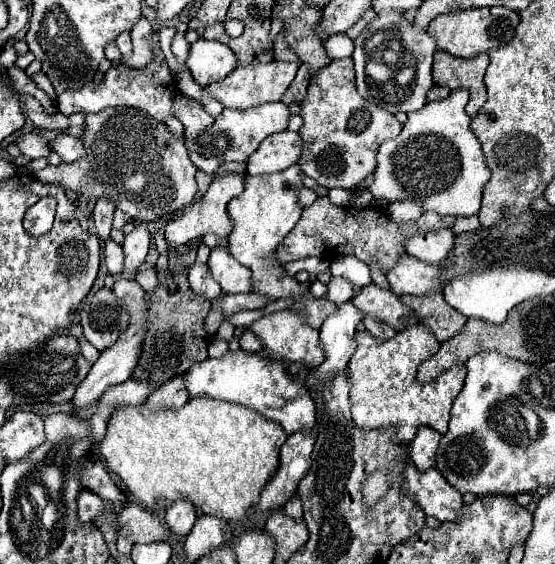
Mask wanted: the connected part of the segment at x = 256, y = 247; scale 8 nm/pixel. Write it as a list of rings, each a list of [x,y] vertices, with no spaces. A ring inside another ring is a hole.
[[[292,165],[286,171],[268,173],[268,175],[246,175],[246,187],[244,193],[234,197],[228,203],[228,217],[234,223],[234,229],[228,237],[228,249],[236,261],[252,269],[252,285],[254,293],[260,293],[264,297],[276,299],[288,299],[292,297],[292,311],[304,313],[306,325],[320,329],[322,321],[334,313],[338,307],[328,301],[326,297],[312,297],[308,285],[298,283],[292,275],[288,275],[282,267],[282,263],[276,259],[276,247],[282,243],[282,239],[294,229],[296,221],[300,219],[302,205],[298,203],[298,187],[302,187],[300,179],[300,167]]]

